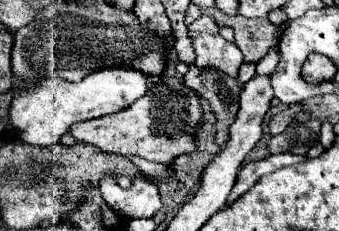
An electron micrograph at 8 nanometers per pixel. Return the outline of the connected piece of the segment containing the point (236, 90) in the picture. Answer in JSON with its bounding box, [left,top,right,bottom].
[184,65,240,145]

